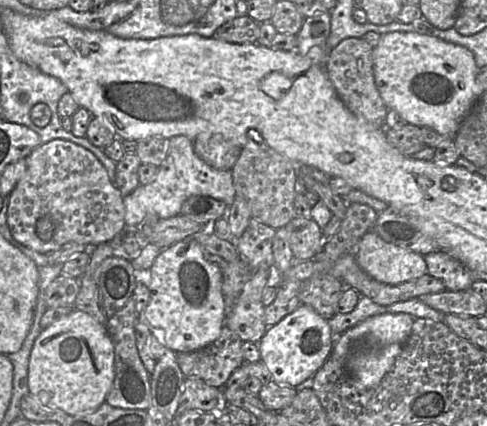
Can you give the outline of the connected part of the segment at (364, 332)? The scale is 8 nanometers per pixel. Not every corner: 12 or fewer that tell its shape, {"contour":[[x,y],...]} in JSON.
{"contour":[[371,316],[332,349],[346,372],[376,388],[392,369],[417,318]]}

